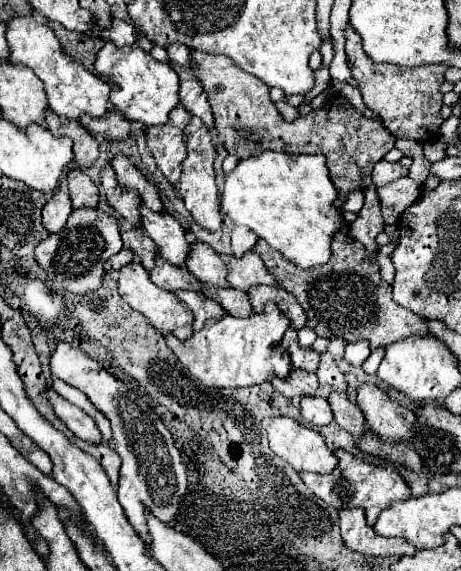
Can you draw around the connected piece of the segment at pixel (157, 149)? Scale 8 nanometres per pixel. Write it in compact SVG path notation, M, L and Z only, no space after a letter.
M177 106L171 112L171 122L167 126L151 126L147 130L147 148L157 160L157 166L171 184L179 182L181 162L187 156L185 144L185 126L189 124L191 114L185 106Z

